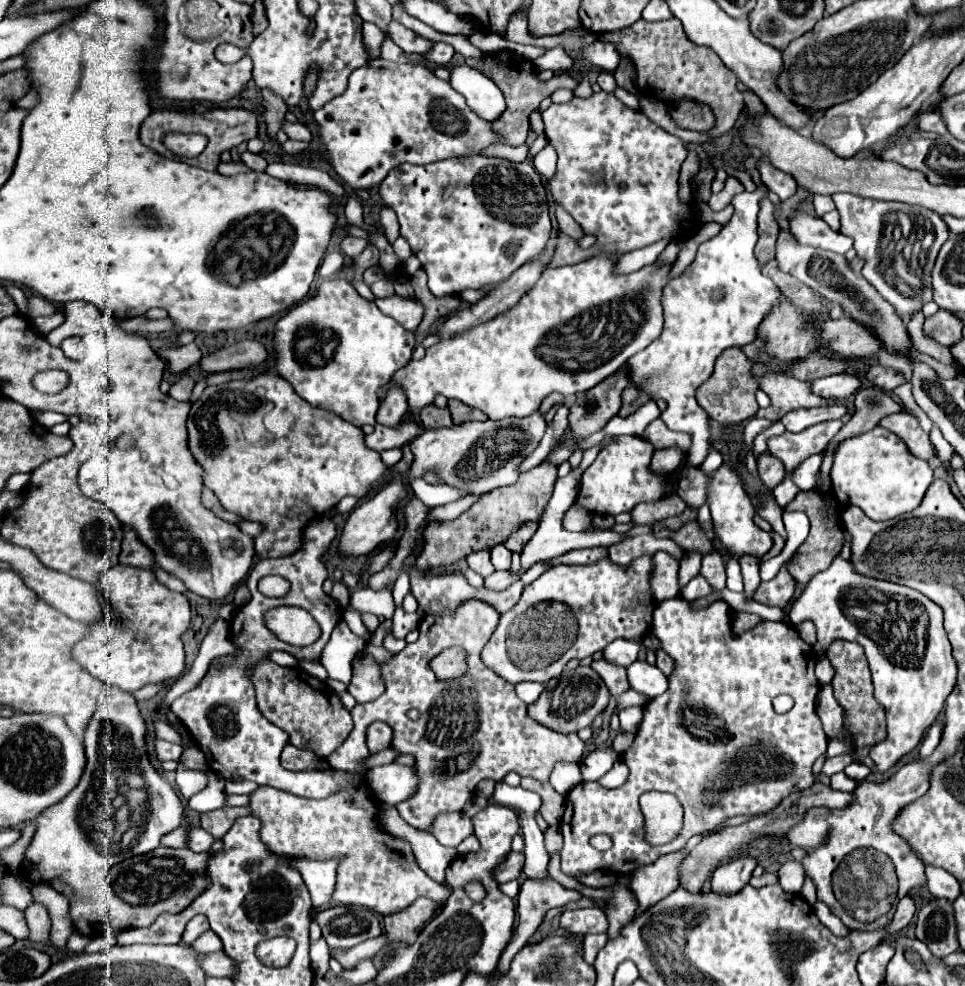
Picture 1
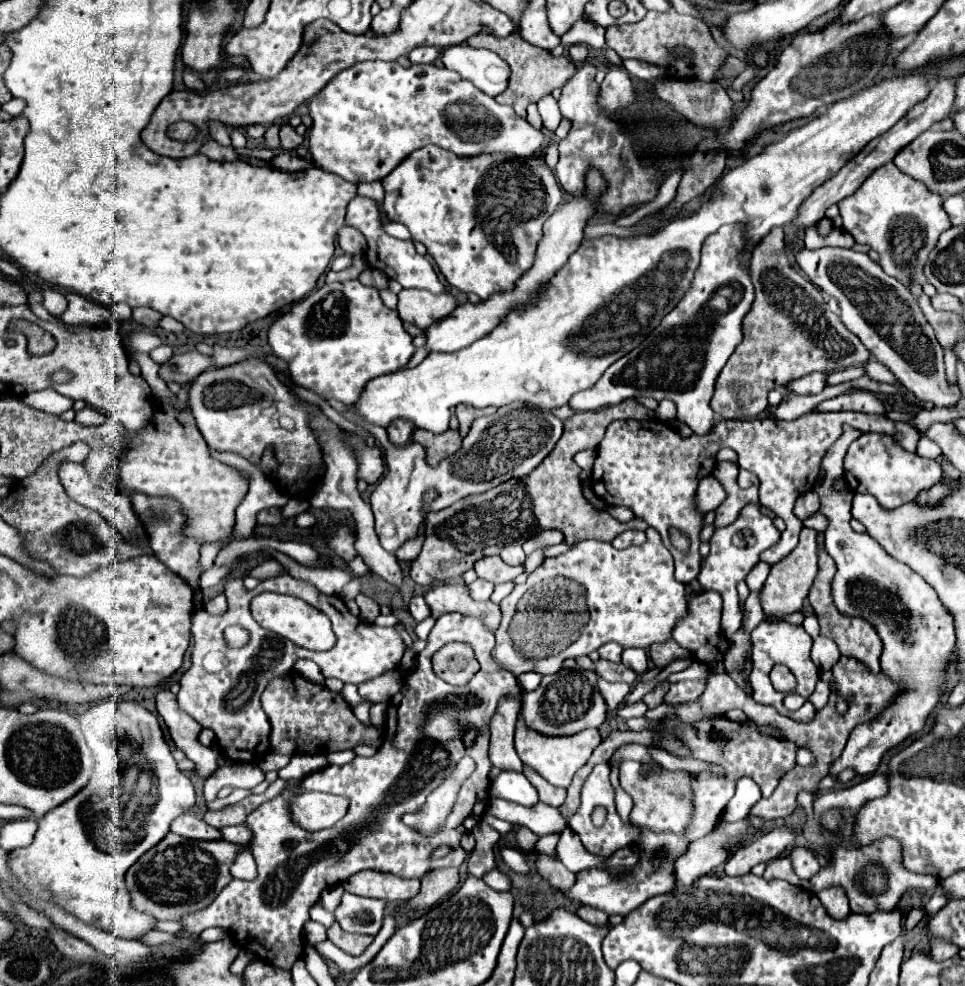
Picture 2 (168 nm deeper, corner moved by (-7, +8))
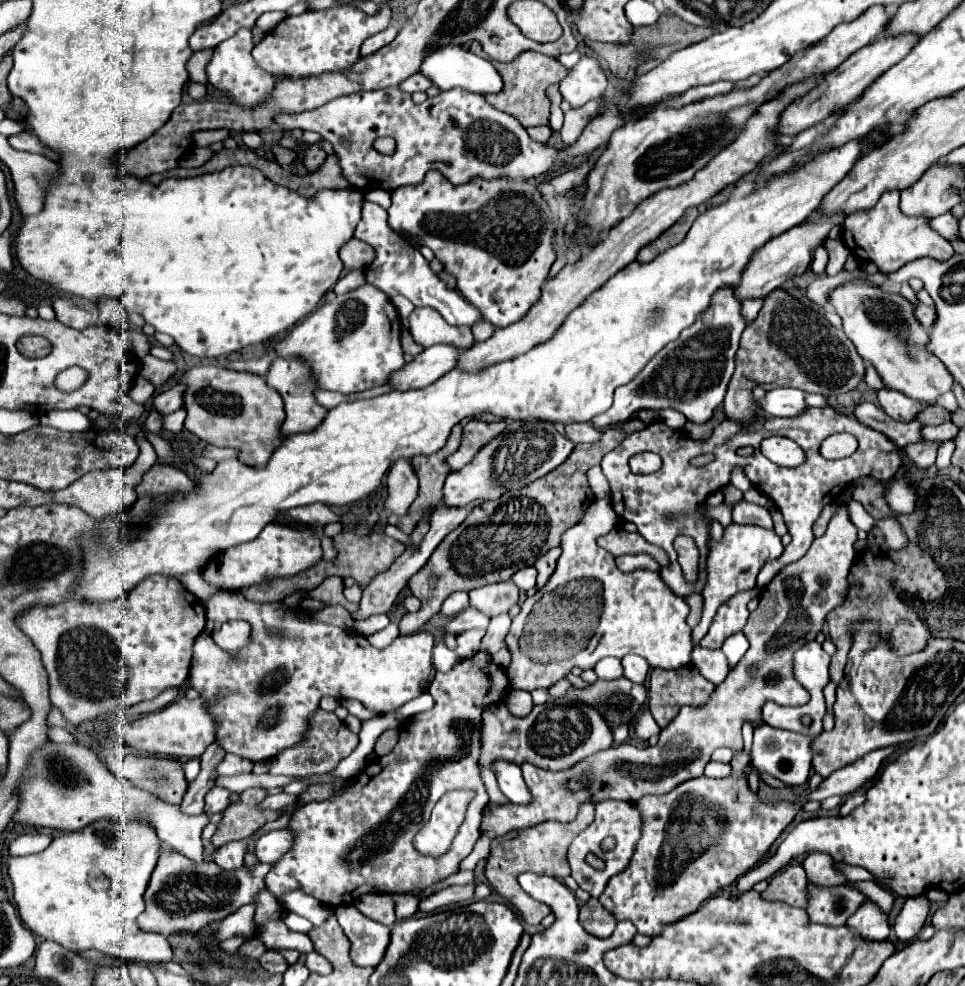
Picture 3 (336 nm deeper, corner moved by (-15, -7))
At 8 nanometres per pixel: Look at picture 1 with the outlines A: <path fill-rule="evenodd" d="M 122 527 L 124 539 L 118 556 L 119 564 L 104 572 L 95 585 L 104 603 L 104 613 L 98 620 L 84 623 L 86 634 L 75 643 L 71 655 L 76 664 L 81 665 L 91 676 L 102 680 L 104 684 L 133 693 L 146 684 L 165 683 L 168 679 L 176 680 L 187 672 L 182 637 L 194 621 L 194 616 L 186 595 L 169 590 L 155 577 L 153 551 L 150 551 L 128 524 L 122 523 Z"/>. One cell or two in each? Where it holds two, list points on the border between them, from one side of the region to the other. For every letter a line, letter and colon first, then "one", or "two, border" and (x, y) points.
A: two, border (119, 563), (146, 567), (153, 570)

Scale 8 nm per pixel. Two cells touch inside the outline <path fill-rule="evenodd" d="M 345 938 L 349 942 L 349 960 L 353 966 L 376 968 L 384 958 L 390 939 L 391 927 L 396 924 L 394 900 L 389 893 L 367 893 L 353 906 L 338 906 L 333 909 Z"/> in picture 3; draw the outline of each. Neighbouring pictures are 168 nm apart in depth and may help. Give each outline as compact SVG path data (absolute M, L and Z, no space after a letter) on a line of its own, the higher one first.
M367 893L353 903L361 915L385 925L393 927L396 924L394 900L389 893Z
M338 906L333 912L349 942L349 960L353 966L376 968L384 958L391 927L368 919L353 906Z

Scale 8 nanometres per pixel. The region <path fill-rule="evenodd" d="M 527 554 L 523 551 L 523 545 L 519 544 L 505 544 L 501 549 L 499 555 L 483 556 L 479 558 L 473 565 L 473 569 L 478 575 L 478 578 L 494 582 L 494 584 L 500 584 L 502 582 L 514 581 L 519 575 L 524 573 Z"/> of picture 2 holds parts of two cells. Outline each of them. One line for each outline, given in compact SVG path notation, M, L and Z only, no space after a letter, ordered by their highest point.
M505 544L499 556L504 563L510 565L520 565L527 558L527 554L523 551L523 545L519 544Z
M483 556L479 558L473 565L473 569L478 578L500 584L502 582L514 581L519 575L524 573L524 563L520 565L510 565L501 560L501 556Z

